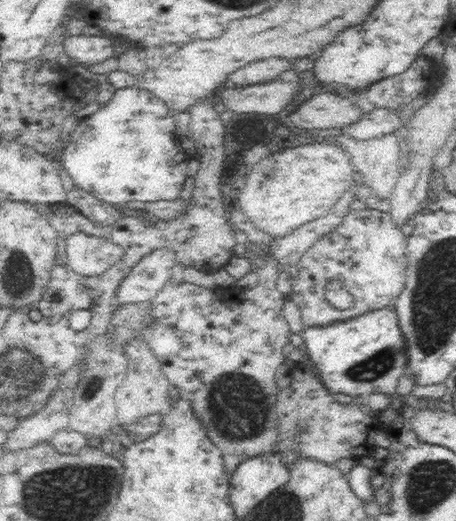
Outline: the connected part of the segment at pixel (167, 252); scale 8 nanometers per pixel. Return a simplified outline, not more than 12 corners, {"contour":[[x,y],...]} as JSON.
{"contour":[[168,247],[143,256],[121,280],[117,305],[150,305],[170,279]]}

